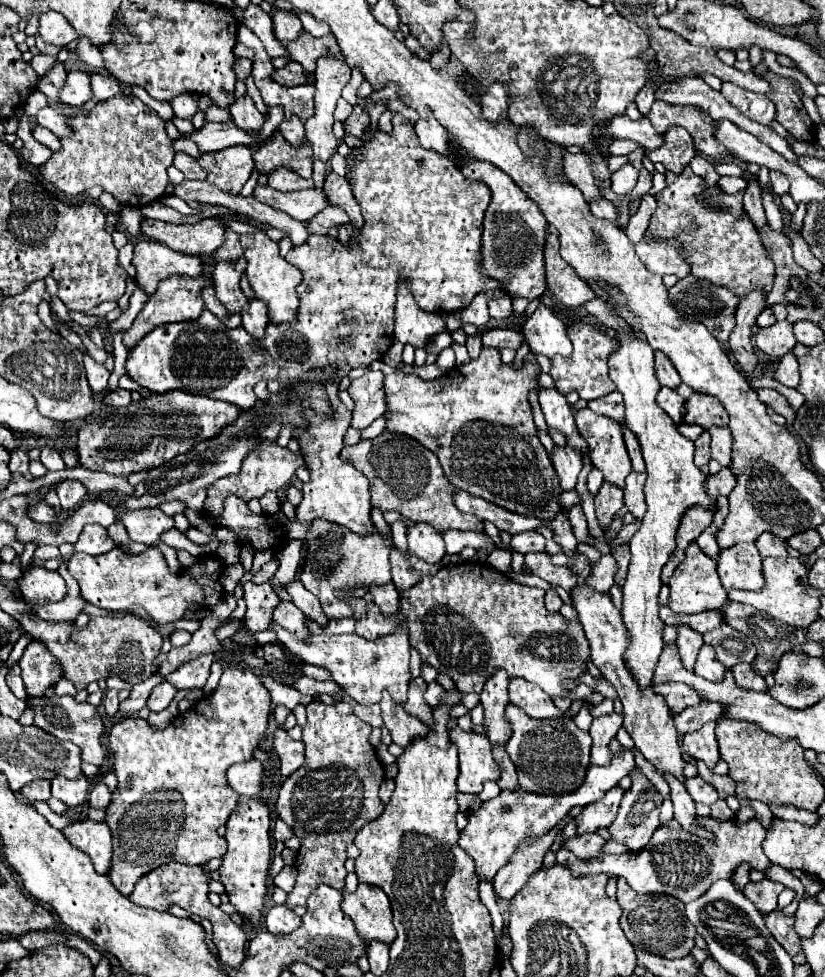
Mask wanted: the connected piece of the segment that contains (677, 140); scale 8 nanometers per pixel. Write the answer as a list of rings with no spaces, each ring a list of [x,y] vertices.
[[[670,126],[664,132],[664,142],[656,150],[646,150],[646,158],[656,162],[662,162],[666,170],[680,174],[684,166],[696,156],[694,142],[690,140],[688,132],[678,126]]]

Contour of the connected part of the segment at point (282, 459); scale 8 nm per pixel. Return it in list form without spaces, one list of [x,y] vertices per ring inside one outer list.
[[[268,442],[262,444],[256,452],[250,452],[242,464],[242,470],[234,476],[228,476],[228,480],[218,480],[210,486],[208,490],[208,498],[206,498],[206,506],[204,510],[212,514],[214,520],[218,520],[218,516],[222,514],[222,504],[226,500],[228,494],[236,494],[242,500],[252,500],[252,498],[262,498],[268,490],[278,490],[284,484],[288,484],[296,470],[306,466],[306,460],[302,460],[300,450],[298,452],[290,452],[288,448],[280,448],[276,442]]]

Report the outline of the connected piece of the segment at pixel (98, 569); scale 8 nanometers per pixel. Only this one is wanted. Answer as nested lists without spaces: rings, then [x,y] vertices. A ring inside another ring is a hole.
[[[148,547],[142,554],[128,554],[120,548],[114,548],[102,556],[86,556],[76,552],[70,558],[68,572],[78,580],[82,598],[90,604],[106,610],[126,610],[134,604],[140,604],[158,624],[180,620],[186,606],[192,606],[192,602],[202,608],[212,608],[222,596],[214,594],[222,592],[222,586],[214,580],[214,576],[222,572],[222,566],[216,558],[202,558],[184,570],[182,576],[178,576],[168,570],[165,557],[157,547]]]

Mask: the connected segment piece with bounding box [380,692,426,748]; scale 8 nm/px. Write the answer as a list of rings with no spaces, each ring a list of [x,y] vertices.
[[[382,692],[380,706],[382,706],[384,726],[390,730],[394,744],[406,748],[412,738],[426,736],[426,726],[418,718],[406,714],[400,704],[394,704],[394,700],[390,700],[388,692]]]

